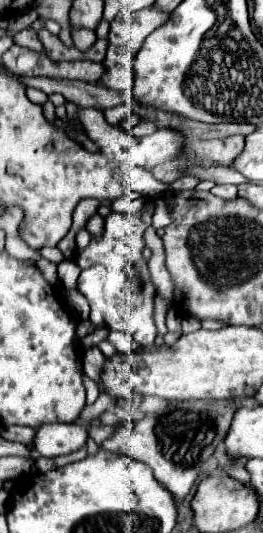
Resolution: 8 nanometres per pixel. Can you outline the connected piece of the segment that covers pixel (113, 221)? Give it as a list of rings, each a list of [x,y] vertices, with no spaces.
[[[114,212],[108,218],[104,218],[104,234],[102,234],[102,238],[92,240],[90,246],[76,256],[76,264],[80,268],[90,268],[94,264],[102,264],[106,268],[114,268],[114,266],[116,268],[126,268],[128,262],[142,256],[144,230],[146,230],[146,224],[138,216],[128,216],[128,214]]]

